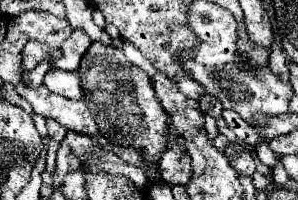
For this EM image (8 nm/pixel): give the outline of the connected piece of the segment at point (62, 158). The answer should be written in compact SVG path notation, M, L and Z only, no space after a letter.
M65 142L59 146L57 150L57 172L55 172L55 182L61 180L65 174L69 174L71 170L79 170L81 162L79 158L69 150L69 146L65 146Z

